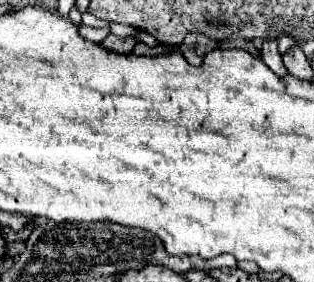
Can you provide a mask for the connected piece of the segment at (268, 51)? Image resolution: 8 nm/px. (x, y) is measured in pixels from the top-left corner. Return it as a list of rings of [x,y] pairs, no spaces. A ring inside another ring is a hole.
[[[264,41],[262,59],[264,59],[264,63],[266,63],[278,77],[286,77],[286,75],[288,75],[286,67],[284,67],[284,63],[282,63],[282,55],[278,53],[276,41]]]

